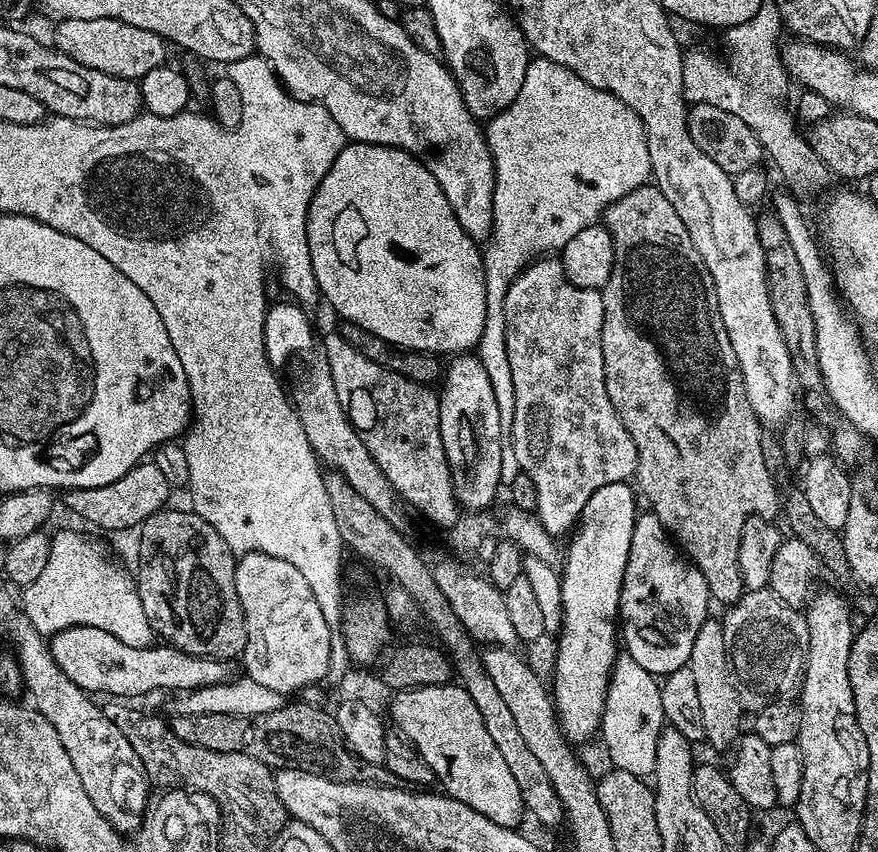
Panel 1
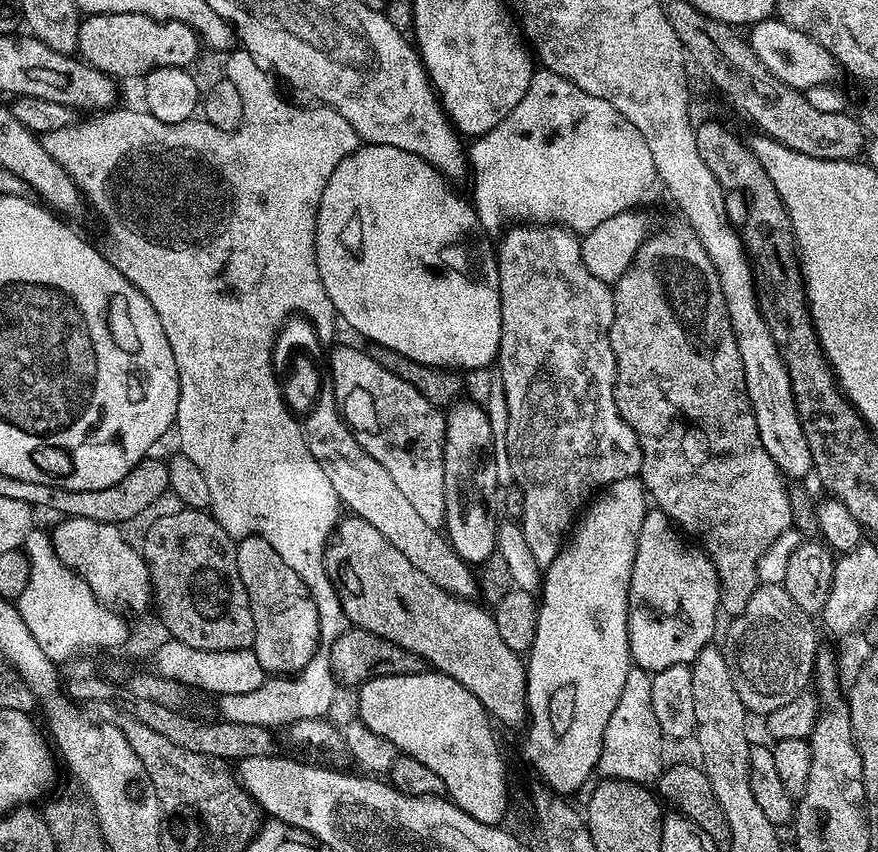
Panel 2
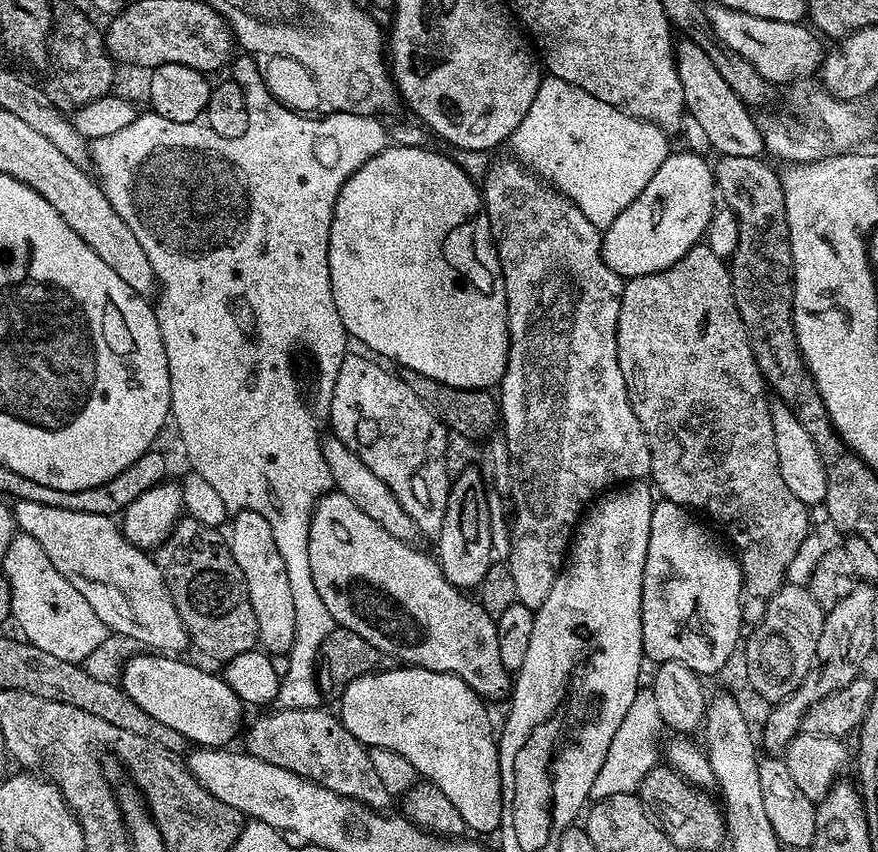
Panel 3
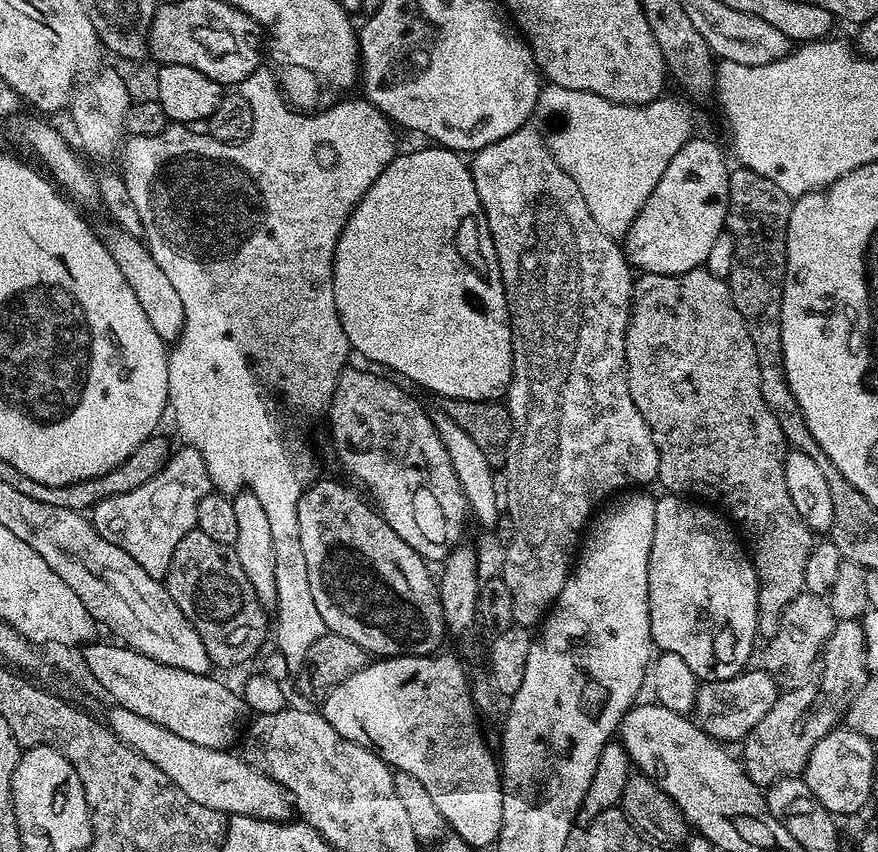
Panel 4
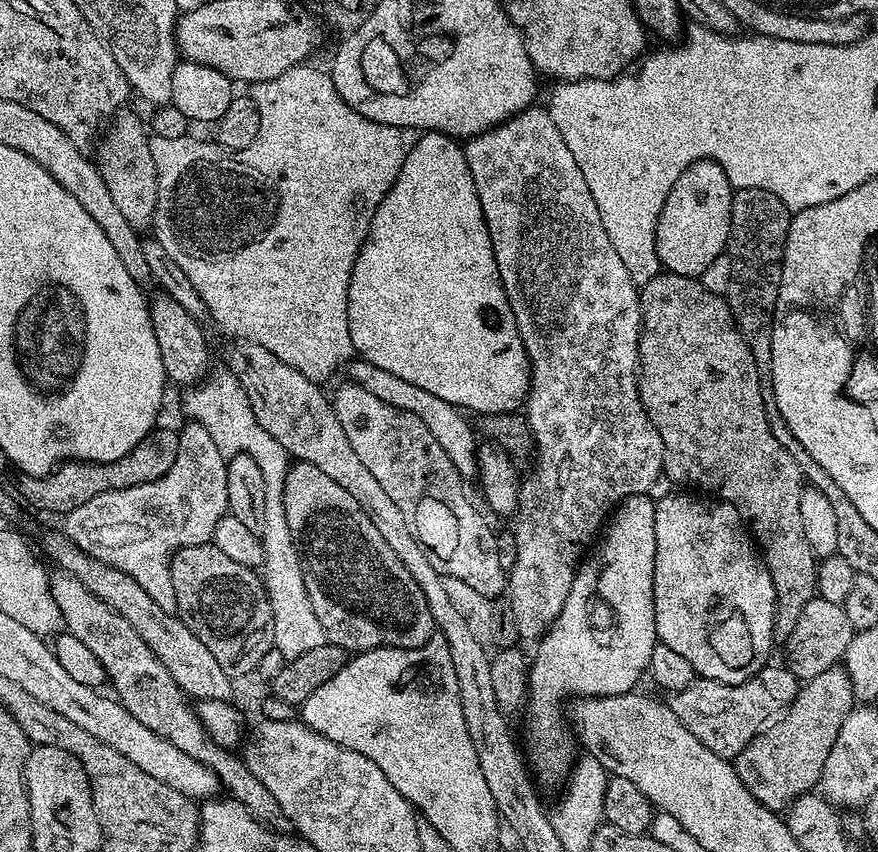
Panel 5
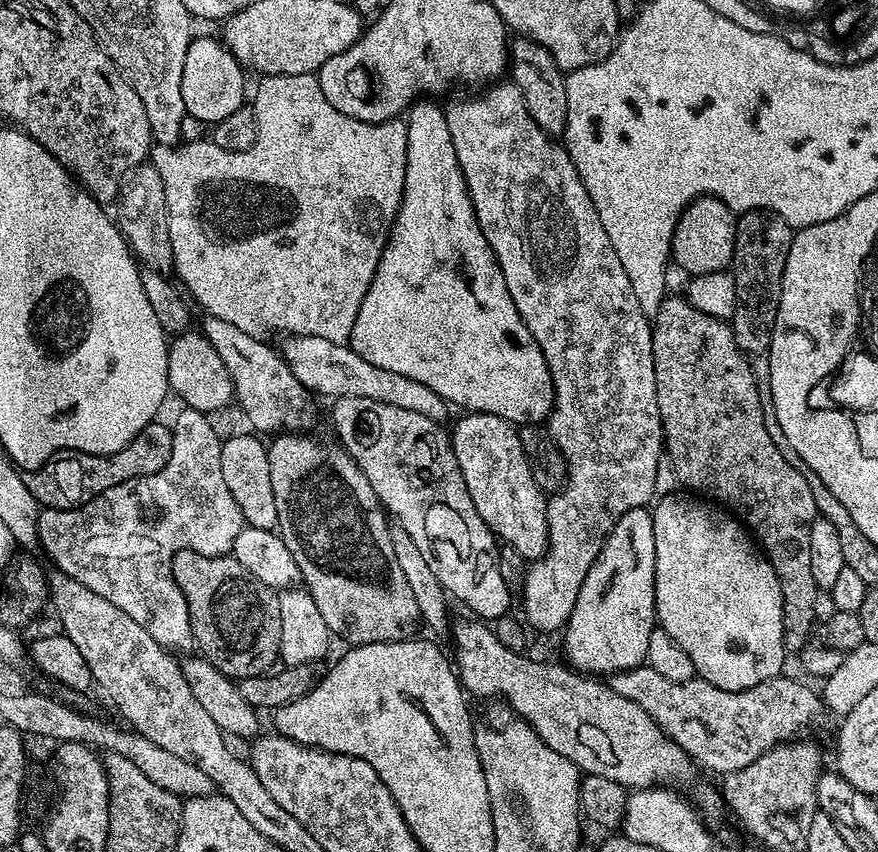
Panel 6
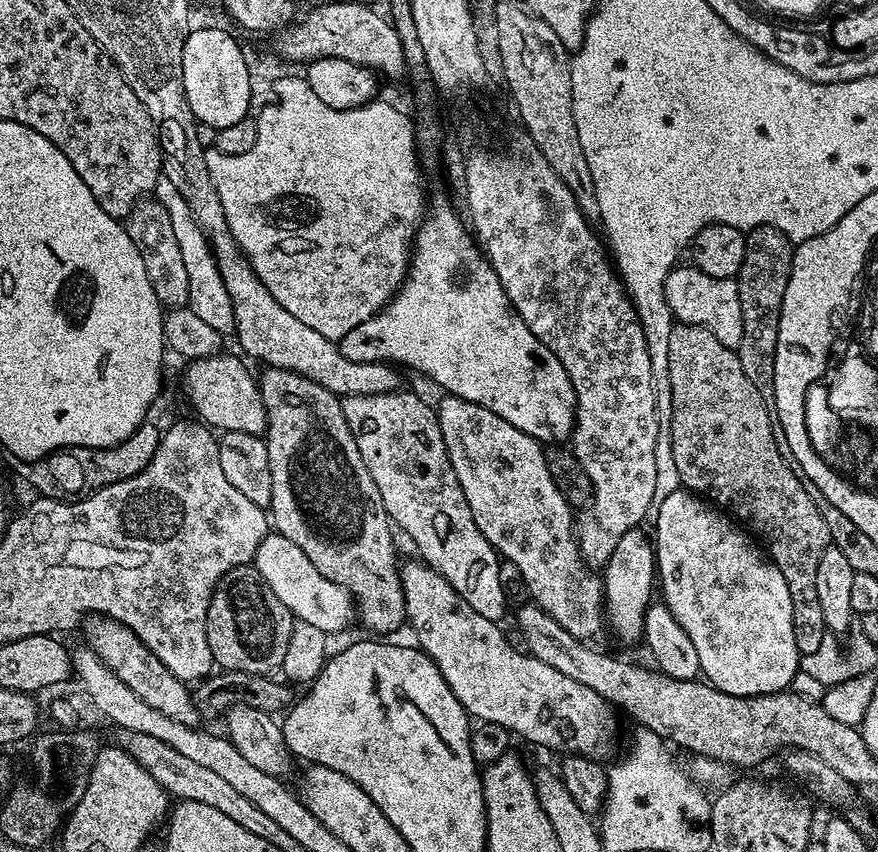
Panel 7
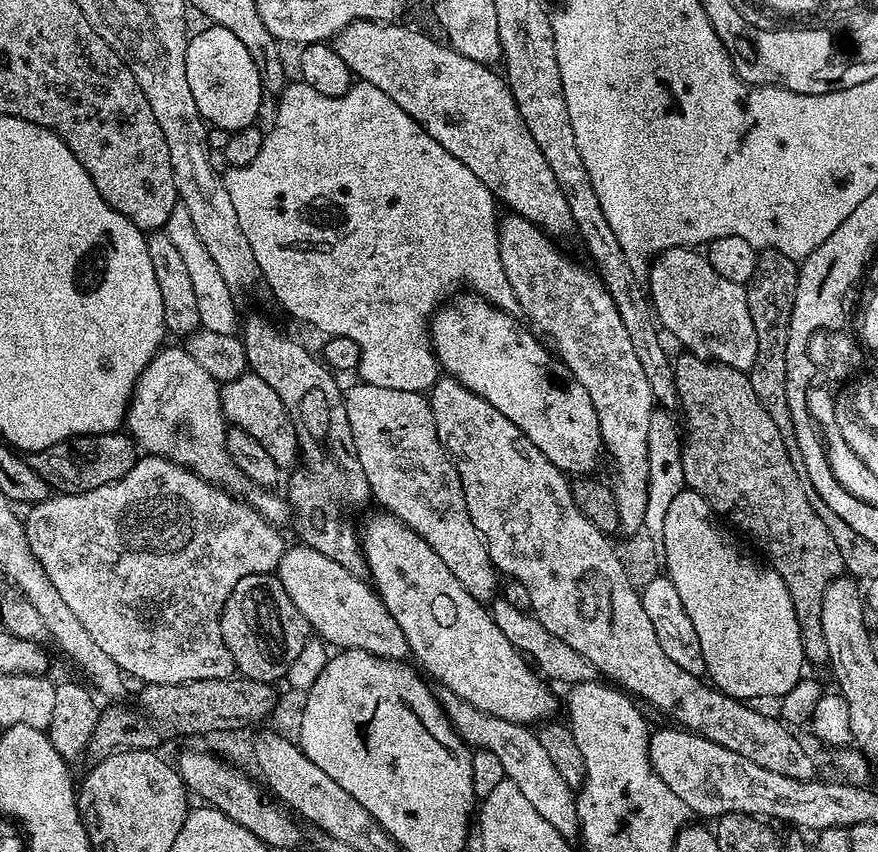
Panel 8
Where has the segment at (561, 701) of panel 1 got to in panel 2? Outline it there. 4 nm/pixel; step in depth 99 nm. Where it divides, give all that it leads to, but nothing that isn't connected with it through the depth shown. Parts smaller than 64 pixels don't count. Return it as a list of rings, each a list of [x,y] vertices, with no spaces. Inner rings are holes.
[[[639,476],[605,484],[591,497],[583,513],[584,521],[575,525],[576,537],[563,545],[542,576],[536,633],[532,649],[526,653],[528,733],[524,736],[524,756],[540,771],[539,779],[557,794],[576,792],[594,776],[610,714],[614,714],[622,686],[626,686],[626,676],[634,667],[628,641],[628,591],[638,530],[642,530],[642,518],[649,507],[650,500]]]

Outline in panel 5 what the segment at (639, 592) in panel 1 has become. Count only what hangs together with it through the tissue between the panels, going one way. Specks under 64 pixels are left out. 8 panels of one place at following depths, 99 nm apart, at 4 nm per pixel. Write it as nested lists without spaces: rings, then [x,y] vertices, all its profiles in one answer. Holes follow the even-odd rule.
[[[684,490],[673,491],[671,496],[656,501],[656,513],[654,514],[654,622],[656,623],[657,641],[670,650],[674,650],[696,671],[701,680],[713,680],[723,684],[741,684],[746,682],[758,670],[762,670],[769,663],[768,655],[774,649],[772,631],[776,621],[776,591],[774,582],[770,578],[770,570],[764,565],[764,557],[760,555],[751,532],[748,531],[744,520],[738,514],[734,505],[727,504],[725,500],[705,498],[700,494],[689,494]]]

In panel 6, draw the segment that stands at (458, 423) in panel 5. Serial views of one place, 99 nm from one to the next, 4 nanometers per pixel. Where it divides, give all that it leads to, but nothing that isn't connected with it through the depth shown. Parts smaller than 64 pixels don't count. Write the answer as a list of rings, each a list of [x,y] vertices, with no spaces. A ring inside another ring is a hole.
[[[289,335],[287,339],[284,348],[282,347],[284,361],[304,388],[317,397],[374,398],[374,402],[386,402],[390,406],[402,406],[402,410],[421,412],[426,414],[426,418],[437,422],[444,422],[448,416],[448,401],[434,394],[430,386],[422,386],[422,382],[414,382],[414,378],[406,378],[406,374],[382,370],[382,366],[373,366],[347,343],[335,344],[317,336]]]

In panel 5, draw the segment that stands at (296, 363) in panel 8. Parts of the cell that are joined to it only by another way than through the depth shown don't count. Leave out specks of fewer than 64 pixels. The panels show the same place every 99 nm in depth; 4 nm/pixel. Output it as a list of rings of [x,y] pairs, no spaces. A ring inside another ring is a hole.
[[[296,460],[286,474],[284,505],[286,506],[286,523],[290,525],[290,530],[298,541],[300,549],[306,594],[310,594],[310,606],[314,606],[314,614],[318,618],[318,622],[322,622],[322,630],[327,643],[337,644],[339,648],[344,649],[345,653],[355,654],[369,652],[375,648],[423,648],[431,641],[428,639],[434,636],[436,623],[432,620],[430,606],[426,606],[426,594],[422,594],[422,590],[418,590],[418,582],[414,582],[414,578],[410,578],[410,570],[406,570],[406,566],[402,566],[398,554],[394,554],[394,550],[390,550],[390,546],[386,546],[382,534],[378,534],[374,522],[370,522],[370,514],[366,514],[366,510],[362,510],[362,506],[358,506],[358,498],[352,497],[344,487],[338,486],[338,482],[334,482],[334,478],[322,474],[322,470],[318,470],[318,466],[310,466],[306,462]]]

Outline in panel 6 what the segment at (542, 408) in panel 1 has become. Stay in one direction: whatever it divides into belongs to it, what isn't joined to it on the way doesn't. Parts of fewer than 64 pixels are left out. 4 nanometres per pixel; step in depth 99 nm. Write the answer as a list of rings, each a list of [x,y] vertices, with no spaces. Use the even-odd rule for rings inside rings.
[[[511,82],[493,83],[485,87],[481,96],[473,100],[456,100],[444,108],[446,122],[450,130],[450,142],[454,142],[454,154],[458,158],[458,166],[462,166],[462,174],[466,178],[468,193],[474,206],[474,214],[478,218],[478,226],[482,226],[482,234],[486,234],[486,242],[490,242],[490,250],[496,255],[498,266],[502,270],[502,278],[506,278],[506,290],[510,290],[510,298],[514,298],[514,306],[526,322],[534,342],[542,350],[546,358],[546,366],[552,375],[554,398],[556,403],[546,421],[546,431],[551,436],[565,460],[568,468],[566,487],[555,493],[548,500],[547,530],[549,551],[535,564],[529,565],[524,589],[520,599],[524,602],[525,623],[533,630],[540,632],[561,631],[568,623],[573,612],[574,602],[582,582],[589,573],[590,566],[597,558],[605,539],[618,522],[618,518],[627,510],[643,508],[651,505],[654,500],[654,477],[658,475],[658,462],[662,459],[664,446],[664,430],[660,426],[658,410],[658,394],[654,378],[654,358],[652,357],[652,325],[650,317],[638,306],[638,298],[634,298],[634,290],[630,286],[630,278],[626,278],[626,270],[622,270],[622,262],[618,262],[618,254],[614,254],[614,246],[610,246],[610,238],[606,238],[606,229],[602,227],[602,218],[598,218],[598,210],[594,210],[594,202],[590,202],[590,194],[570,158],[567,147],[563,143],[554,143],[553,137],[542,131],[538,122],[530,118],[530,110],[526,110],[526,102],[522,98],[522,90]]]

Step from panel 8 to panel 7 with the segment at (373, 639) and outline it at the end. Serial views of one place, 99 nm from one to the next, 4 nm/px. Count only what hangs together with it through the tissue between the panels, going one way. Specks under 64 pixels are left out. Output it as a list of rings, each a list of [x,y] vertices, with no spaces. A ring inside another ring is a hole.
[[[269,531],[266,539],[261,542],[256,551],[254,567],[258,574],[274,590],[278,602],[286,606],[297,621],[312,626],[318,626],[318,630],[329,634],[340,632],[356,616],[356,605],[352,596],[341,584],[334,583],[326,574],[321,574],[318,566],[302,554],[302,549],[294,546],[290,538],[286,538],[281,532]]]

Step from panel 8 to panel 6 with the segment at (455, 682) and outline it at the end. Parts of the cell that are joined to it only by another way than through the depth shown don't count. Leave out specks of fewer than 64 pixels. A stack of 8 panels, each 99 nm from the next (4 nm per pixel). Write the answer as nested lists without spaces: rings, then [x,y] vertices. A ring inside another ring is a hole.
[[[471,619],[460,620],[451,625],[450,636],[453,636],[456,642],[456,660],[454,656],[454,668],[460,677],[460,683],[465,693],[476,696],[504,696],[504,700],[513,708],[515,715],[519,719],[532,725],[533,730],[538,734],[538,738],[542,738],[542,742],[546,742],[546,746],[550,746],[550,750],[557,757],[560,756],[562,761],[576,765],[581,773],[589,776],[601,776],[602,778],[610,778],[610,782],[618,782],[626,790],[639,790],[641,788],[654,788],[657,786],[680,786],[676,784],[684,784],[692,776],[692,768],[694,769],[694,761],[691,756],[686,755],[682,749],[677,746],[674,741],[666,735],[661,728],[654,722],[654,718],[650,718],[650,714],[646,714],[646,710],[642,710],[642,706],[637,706],[635,702],[630,702],[630,698],[622,698],[622,694],[614,694],[614,690],[609,688],[607,683],[601,682],[599,679],[593,678],[591,675],[573,670],[571,667],[560,664],[547,664],[544,660],[531,660],[528,654],[518,654],[513,650],[508,650],[496,637],[495,631],[487,623],[473,622]]]

